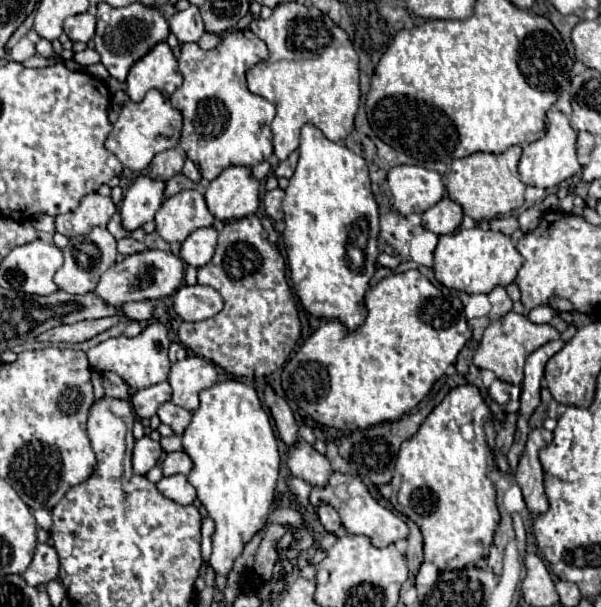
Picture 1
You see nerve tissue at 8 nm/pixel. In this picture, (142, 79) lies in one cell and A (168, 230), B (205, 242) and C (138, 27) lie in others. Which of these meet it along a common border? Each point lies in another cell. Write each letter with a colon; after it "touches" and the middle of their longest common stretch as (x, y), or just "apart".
A: apart
B: apart
C: touches (131, 66)

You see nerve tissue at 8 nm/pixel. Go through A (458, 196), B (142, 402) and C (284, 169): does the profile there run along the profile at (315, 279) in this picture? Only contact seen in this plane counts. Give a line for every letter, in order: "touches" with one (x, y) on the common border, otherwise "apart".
A: apart
B: apart
C: touches (296, 164)

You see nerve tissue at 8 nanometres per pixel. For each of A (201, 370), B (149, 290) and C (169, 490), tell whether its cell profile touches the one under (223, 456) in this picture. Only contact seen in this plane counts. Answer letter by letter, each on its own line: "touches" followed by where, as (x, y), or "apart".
A: touches (201, 391)
B: apart
C: touches (192, 485)

